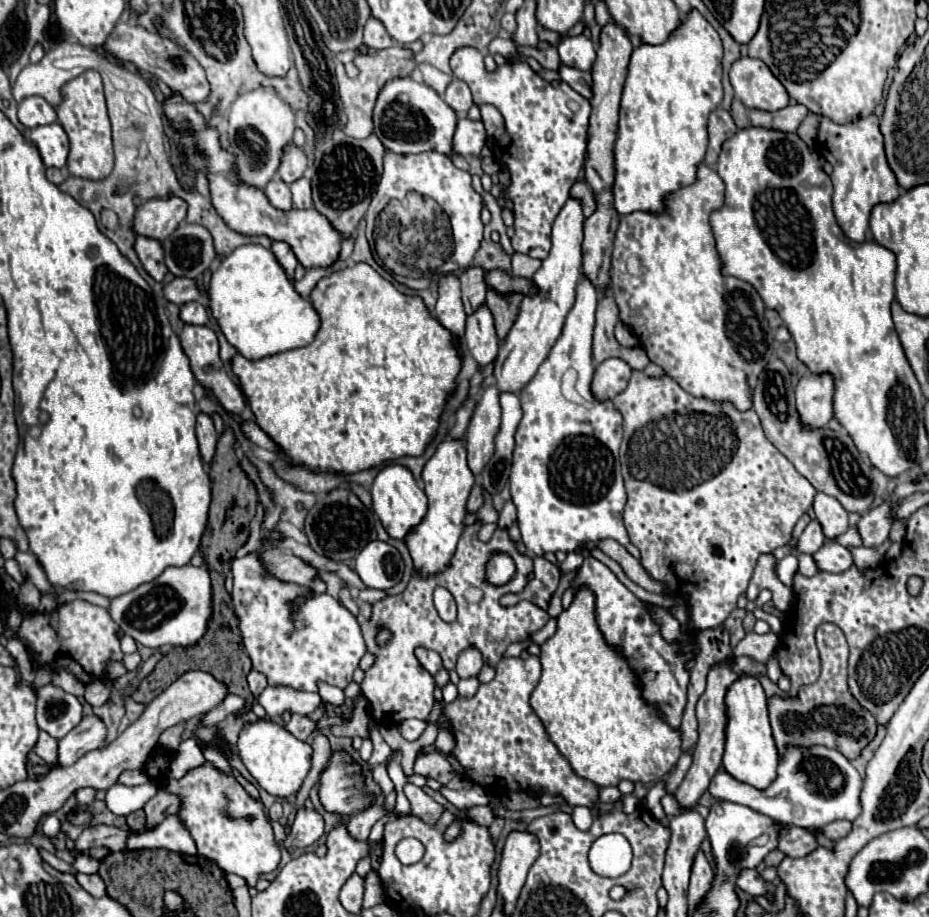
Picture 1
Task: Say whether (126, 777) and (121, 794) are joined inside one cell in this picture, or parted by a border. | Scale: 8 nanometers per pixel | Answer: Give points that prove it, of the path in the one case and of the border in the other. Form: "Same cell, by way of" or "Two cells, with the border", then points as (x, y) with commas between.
Two cells, with the border (117, 783), (127, 785), (128, 787), (138, 787), (139, 785), (144, 785), (150, 780)

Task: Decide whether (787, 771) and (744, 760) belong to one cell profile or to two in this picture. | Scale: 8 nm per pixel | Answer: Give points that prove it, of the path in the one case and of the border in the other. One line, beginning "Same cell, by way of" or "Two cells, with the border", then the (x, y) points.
Two cells, with the border (722, 768), (733, 779), (751, 785), (756, 790), (764, 791), (775, 780), (780, 756)

